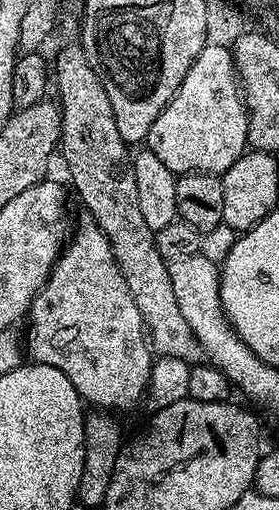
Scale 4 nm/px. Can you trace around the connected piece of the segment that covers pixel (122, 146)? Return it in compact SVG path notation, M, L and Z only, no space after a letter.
M81 44L66 45L58 53L58 62L53 62L53 72L56 74L56 85L58 81L58 97L60 108L62 110L62 139L60 142L60 157L66 160L66 169L70 172L70 181L74 184L74 189L78 192L78 197L82 200L82 205L87 214L100 227L100 231L104 231L104 235L108 239L108 243L112 247L112 255L116 259L116 263L120 267L120 271L124 275L124 279L128 283L128 291L132 291L132 299L136 303L136 307L140 307L140 315L146 324L146 332L149 336L150 343L155 354L171 357L172 359L184 359L185 361L194 363L199 360L200 346L196 335L192 331L192 327L188 327L188 319L184 319L184 314L180 311L180 303L176 303L176 291L172 291L172 275L170 267L160 255L160 251L156 247L156 239L154 238L155 230L148 227L148 222L144 220L144 214L140 212L140 198L136 191L136 175L134 174L134 158L132 156L131 146L124 139L120 139L120 131L116 128L116 115L112 115L112 103L108 99L108 91L104 91L104 83L100 83L100 79L96 75L94 68L88 63L85 51L82 50Z

